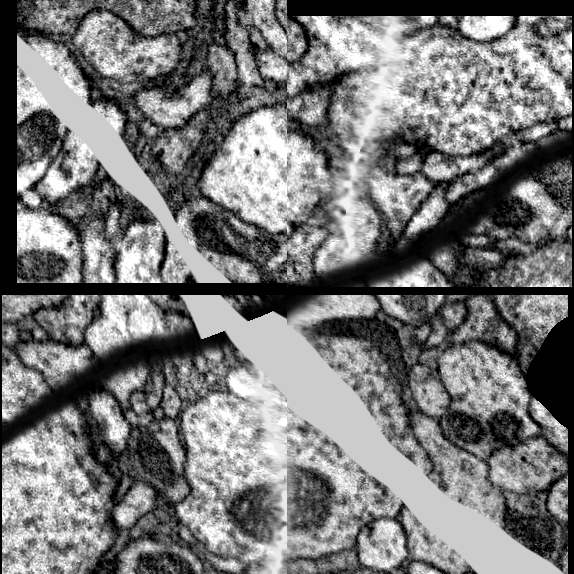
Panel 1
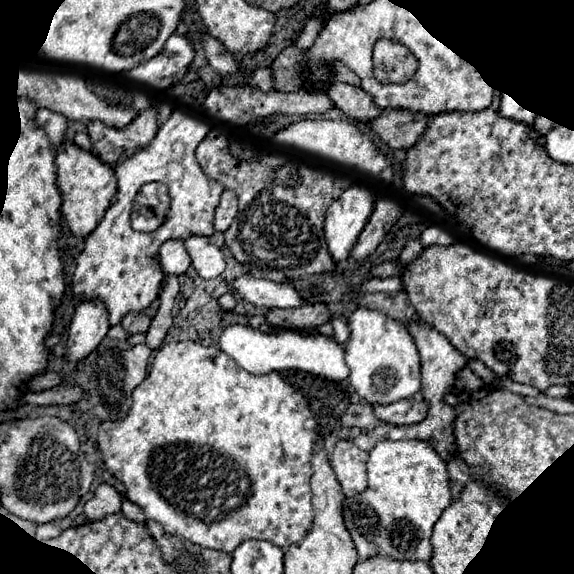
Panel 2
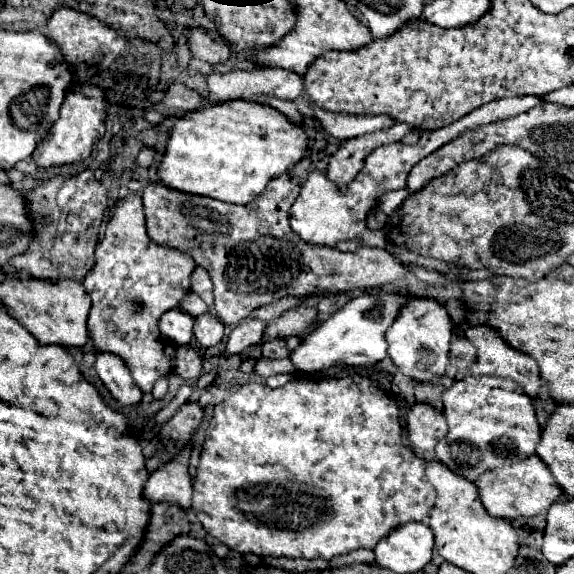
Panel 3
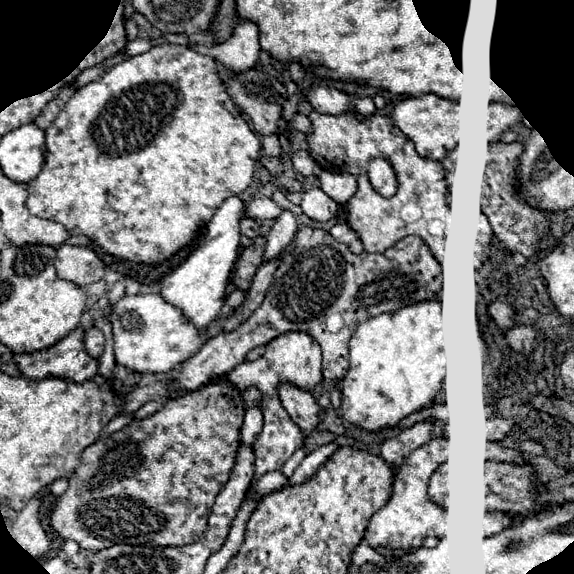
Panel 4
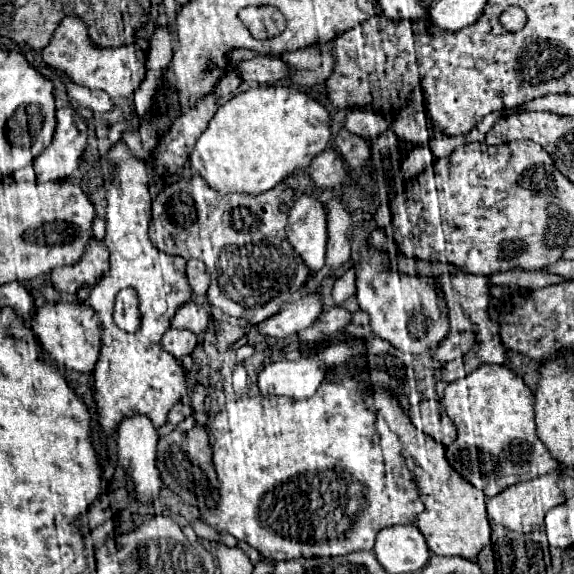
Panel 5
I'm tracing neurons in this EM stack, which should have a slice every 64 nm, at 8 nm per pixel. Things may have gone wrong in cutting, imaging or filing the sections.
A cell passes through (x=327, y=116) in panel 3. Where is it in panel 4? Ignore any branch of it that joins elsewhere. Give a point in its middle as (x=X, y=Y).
(x=307, y=468)

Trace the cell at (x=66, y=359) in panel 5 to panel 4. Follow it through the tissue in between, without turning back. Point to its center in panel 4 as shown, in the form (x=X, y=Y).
(x=435, y=126)

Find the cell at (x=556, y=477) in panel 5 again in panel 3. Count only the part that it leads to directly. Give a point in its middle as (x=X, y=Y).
(x=521, y=491)

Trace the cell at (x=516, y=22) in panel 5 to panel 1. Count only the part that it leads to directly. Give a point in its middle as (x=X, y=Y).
(x=549, y=28)

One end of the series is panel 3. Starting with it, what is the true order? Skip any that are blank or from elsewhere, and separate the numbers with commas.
3, 4, 1, 2, 5

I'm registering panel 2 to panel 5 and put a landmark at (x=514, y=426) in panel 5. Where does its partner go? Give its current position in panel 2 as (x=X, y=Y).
(x=418, y=511)

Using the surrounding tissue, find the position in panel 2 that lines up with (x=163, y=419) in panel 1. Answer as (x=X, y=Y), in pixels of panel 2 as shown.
(x=143, y=338)

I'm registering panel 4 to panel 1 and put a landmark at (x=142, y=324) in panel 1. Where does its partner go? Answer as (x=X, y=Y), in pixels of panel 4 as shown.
(x=408, y=212)

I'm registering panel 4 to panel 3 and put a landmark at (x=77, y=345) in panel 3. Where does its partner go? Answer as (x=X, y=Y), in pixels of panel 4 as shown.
(x=401, y=112)

